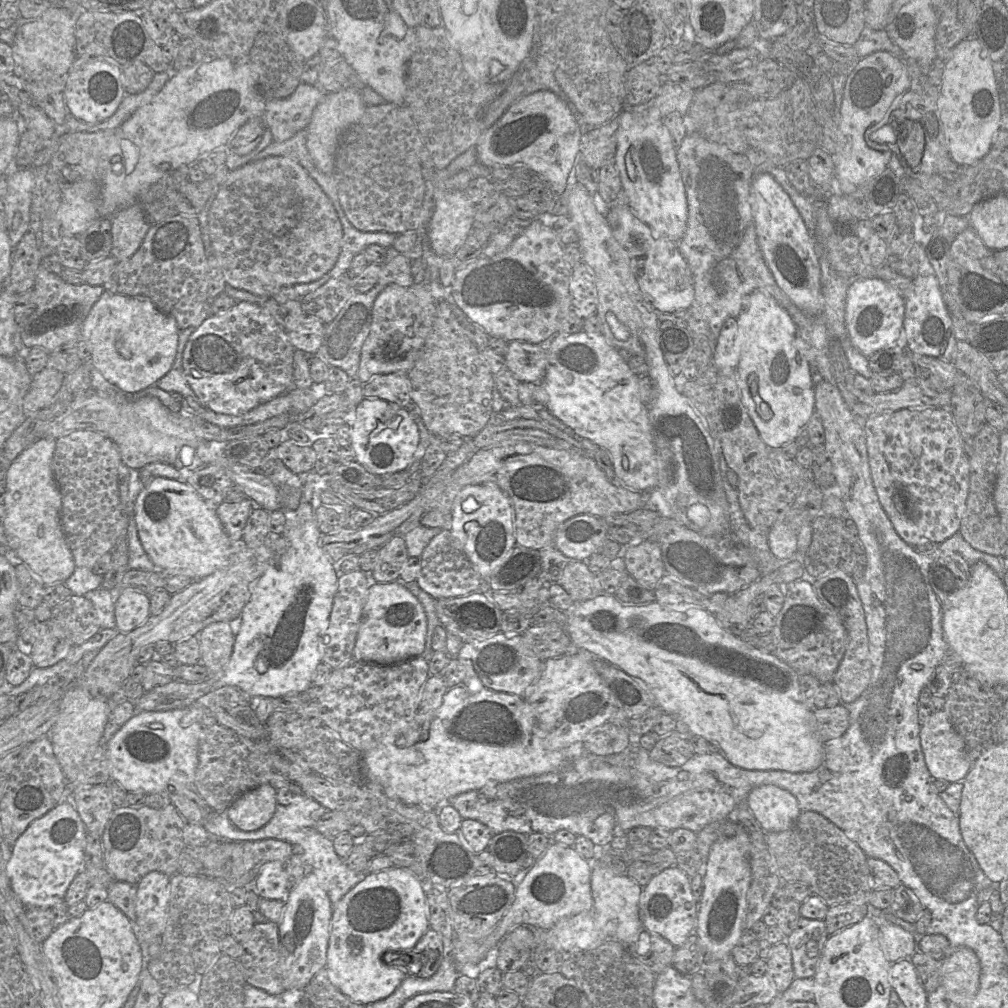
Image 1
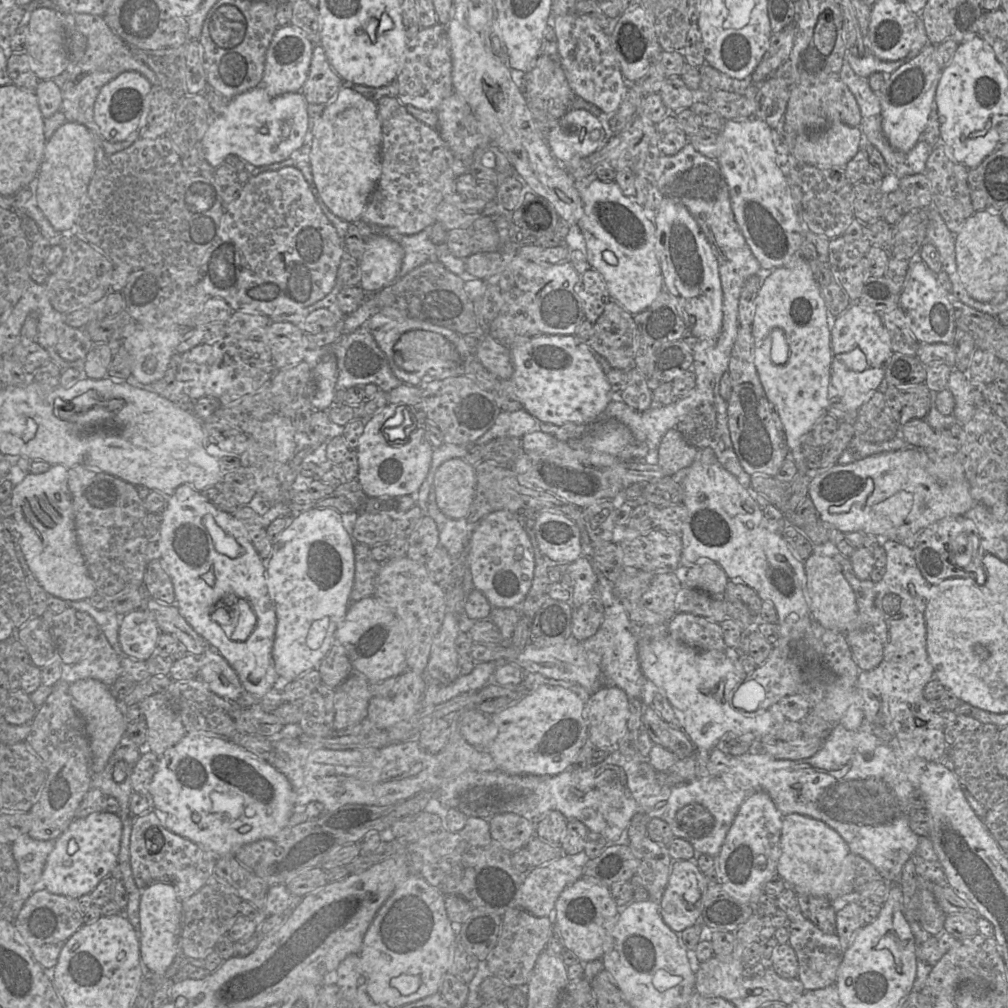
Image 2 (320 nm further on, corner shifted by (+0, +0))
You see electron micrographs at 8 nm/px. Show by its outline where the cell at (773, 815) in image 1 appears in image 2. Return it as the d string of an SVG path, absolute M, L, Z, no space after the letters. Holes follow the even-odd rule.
M801 815L783 817L777 874L797 895L824 897L831 901L852 891L854 856L842 837L824 822Z

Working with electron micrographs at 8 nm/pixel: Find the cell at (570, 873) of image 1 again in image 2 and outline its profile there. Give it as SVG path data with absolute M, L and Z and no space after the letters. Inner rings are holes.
M581 877L565 888L559 895L554 908L554 925L560 930L563 946L573 951L582 961L602 959L612 948L612 930L621 908L613 901L609 887L597 884Z

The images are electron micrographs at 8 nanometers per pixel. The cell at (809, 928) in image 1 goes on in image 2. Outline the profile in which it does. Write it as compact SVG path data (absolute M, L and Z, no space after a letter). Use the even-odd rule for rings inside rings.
M801 911L788 920L789 941L798 961L797 979L806 991L822 989L835 984L838 967L843 958L843 948L837 934L826 934L808 920Z

